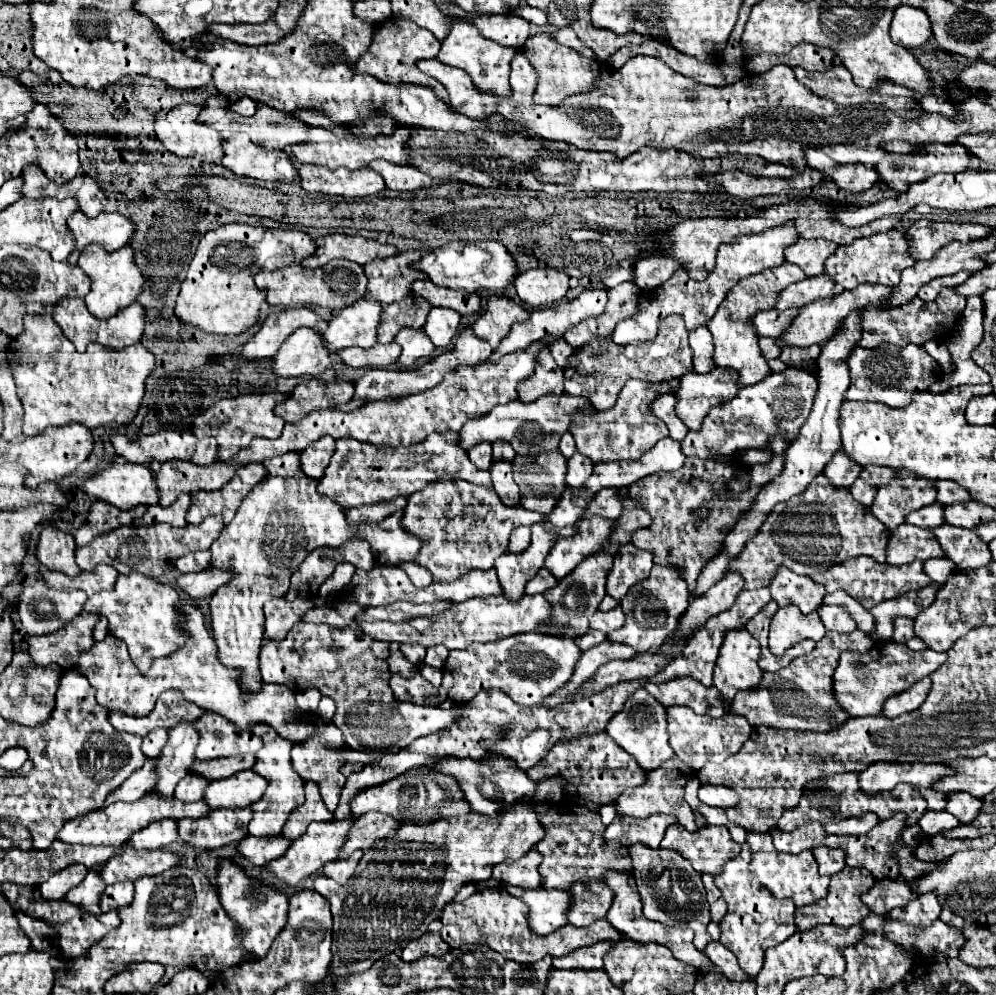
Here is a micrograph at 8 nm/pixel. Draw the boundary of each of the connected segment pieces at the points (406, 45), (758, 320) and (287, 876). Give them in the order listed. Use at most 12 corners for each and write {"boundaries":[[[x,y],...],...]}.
{"boundaries":[[[386,20],[354,64],[388,84],[446,88],[422,74],[418,60],[436,58],[440,42],[418,24]],[[796,308],[764,310],[752,318],[758,336],[778,338],[798,316]],[[354,816],[312,822],[282,858],[274,876],[296,886],[338,860]]]}

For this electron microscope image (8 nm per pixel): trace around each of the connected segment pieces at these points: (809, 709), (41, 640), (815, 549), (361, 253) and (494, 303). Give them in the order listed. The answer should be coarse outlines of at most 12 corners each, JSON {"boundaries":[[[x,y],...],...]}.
{"boundaries":[[[862,630],[826,632],[810,654],[734,698],[752,726],[832,732],[850,718],[832,674]],[[98,616],[28,638],[36,666],[70,670],[88,650]],[[832,504],[772,508],[726,572],[744,590],[780,566],[812,576],[860,554],[884,564],[890,530]],[[326,234],[324,244],[302,260],[322,268],[334,258],[364,266],[398,250],[362,236]],[[490,296],[472,328],[492,348],[530,316],[506,296]]]}

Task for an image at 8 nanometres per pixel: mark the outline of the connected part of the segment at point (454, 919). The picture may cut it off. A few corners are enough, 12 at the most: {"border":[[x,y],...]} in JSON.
{"border":[[504,888],[440,912],[450,948],[484,944],[518,964],[618,940],[606,920],[548,936]]}

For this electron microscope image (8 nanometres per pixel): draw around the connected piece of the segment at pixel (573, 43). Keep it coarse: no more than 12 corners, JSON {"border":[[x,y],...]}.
{"border":[[574,30],[552,32],[552,38],[564,46],[588,56],[588,48],[578,40]]}

